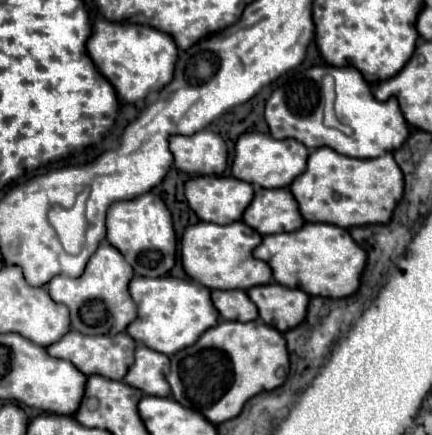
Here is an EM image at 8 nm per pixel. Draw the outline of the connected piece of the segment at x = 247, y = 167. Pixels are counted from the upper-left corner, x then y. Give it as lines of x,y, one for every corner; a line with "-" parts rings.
250,132
238,138
234,148
234,162
232,162
232,174
240,180
246,180
254,186
262,188
288,188
296,176
304,172
308,160
308,148
294,140
276,140
270,134
262,132

